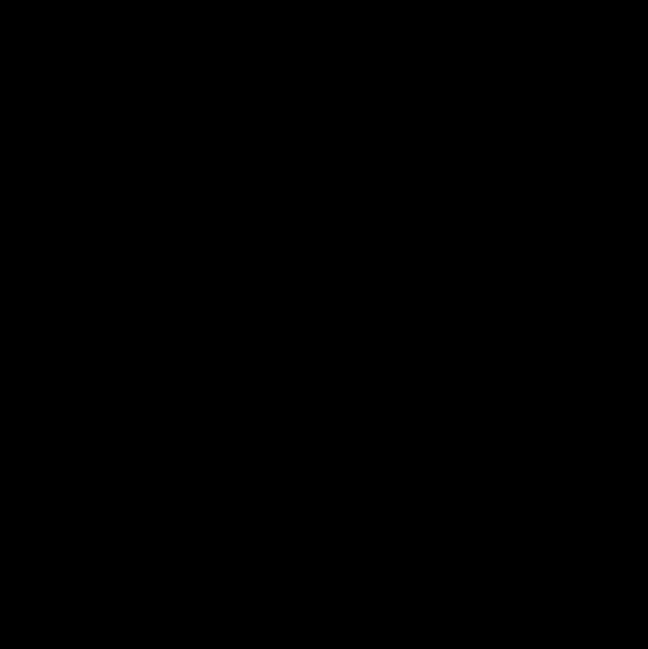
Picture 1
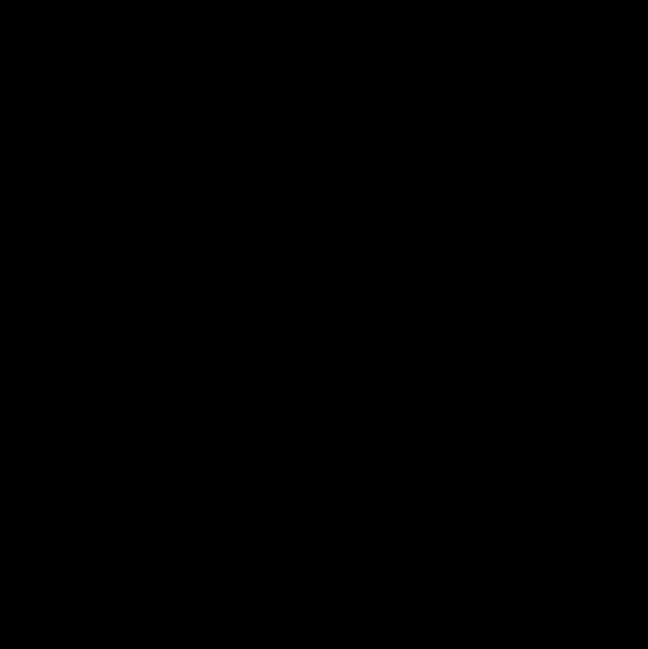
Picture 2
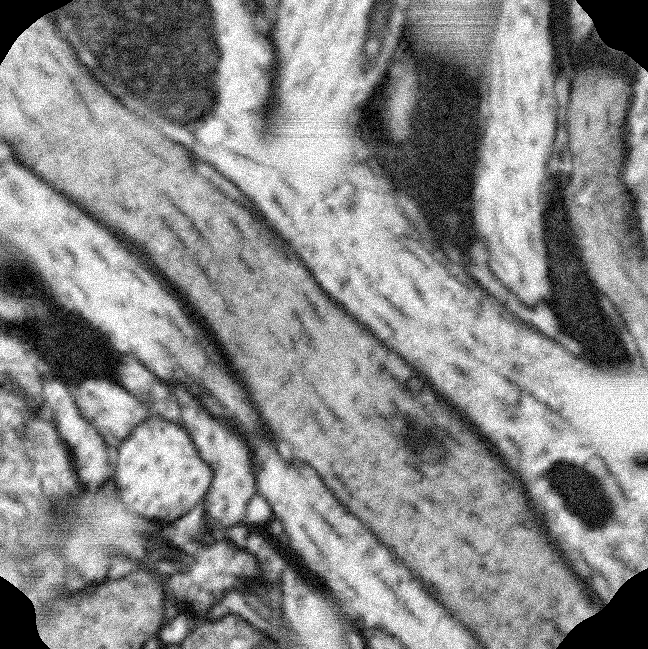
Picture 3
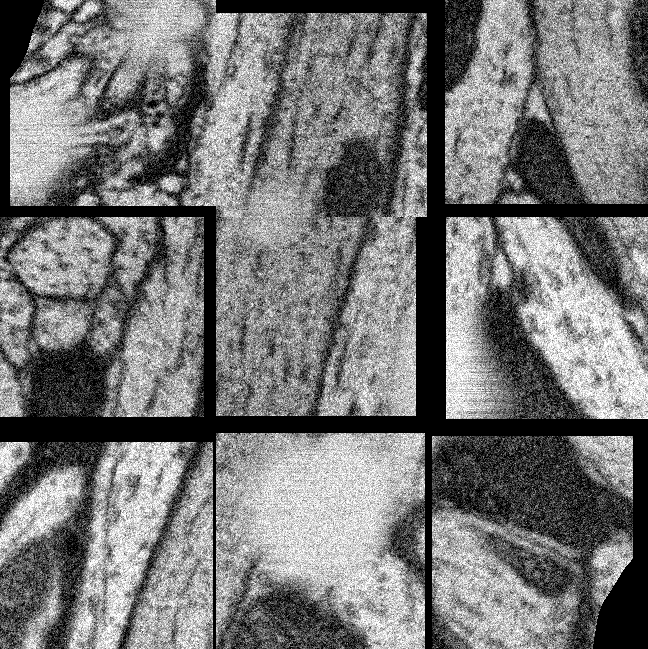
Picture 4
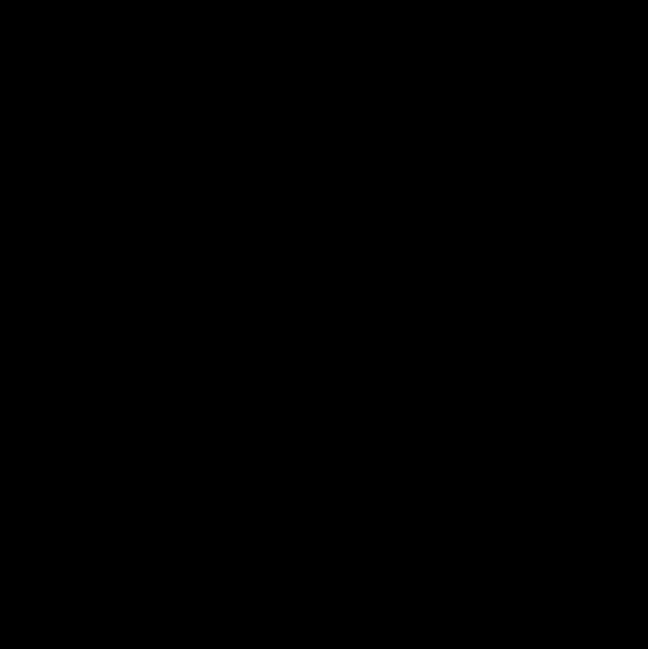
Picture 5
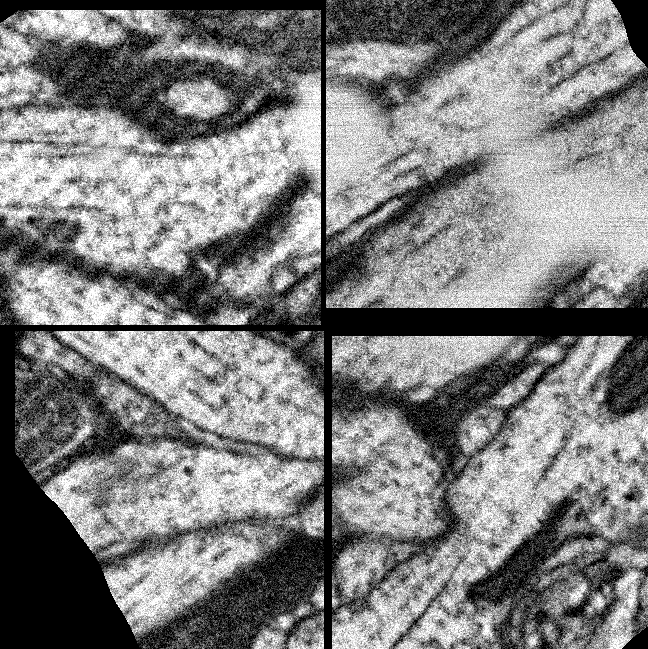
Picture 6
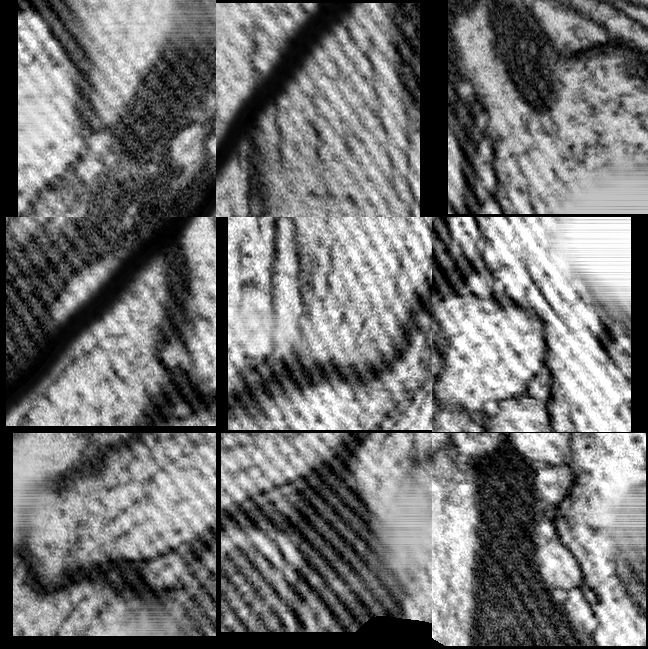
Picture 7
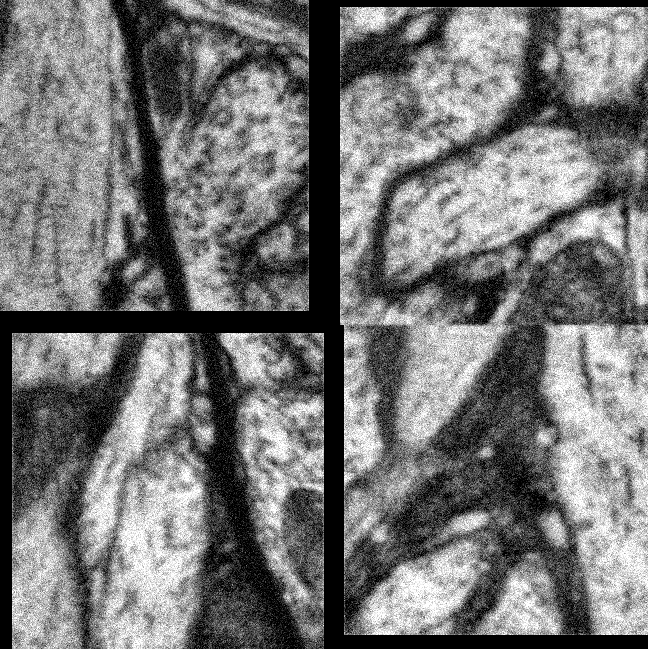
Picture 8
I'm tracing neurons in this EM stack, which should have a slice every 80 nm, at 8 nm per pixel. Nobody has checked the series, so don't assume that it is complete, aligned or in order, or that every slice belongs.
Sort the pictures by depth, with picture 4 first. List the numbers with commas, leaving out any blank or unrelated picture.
4, 3, 8, 7, 6

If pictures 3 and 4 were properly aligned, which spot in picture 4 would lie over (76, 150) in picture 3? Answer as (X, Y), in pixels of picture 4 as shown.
(169, 631)

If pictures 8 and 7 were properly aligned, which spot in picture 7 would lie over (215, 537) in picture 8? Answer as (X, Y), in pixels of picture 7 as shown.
(488, 537)

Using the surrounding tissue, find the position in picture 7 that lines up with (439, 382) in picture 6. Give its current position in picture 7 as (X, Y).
(427, 247)

